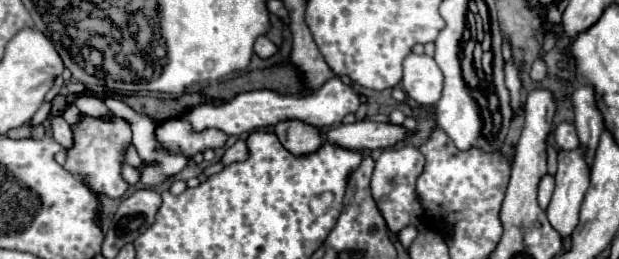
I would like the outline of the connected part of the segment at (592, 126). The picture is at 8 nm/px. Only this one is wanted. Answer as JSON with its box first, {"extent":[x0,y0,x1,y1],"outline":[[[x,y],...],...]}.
{"extent":[571,87,603,169],"outline":[[[577,87],[571,95],[571,103],[575,111],[575,127],[579,133],[579,141],[585,151],[585,161],[591,169],[595,159],[595,149],[603,133],[603,117],[595,107],[595,95],[591,87]]]}

